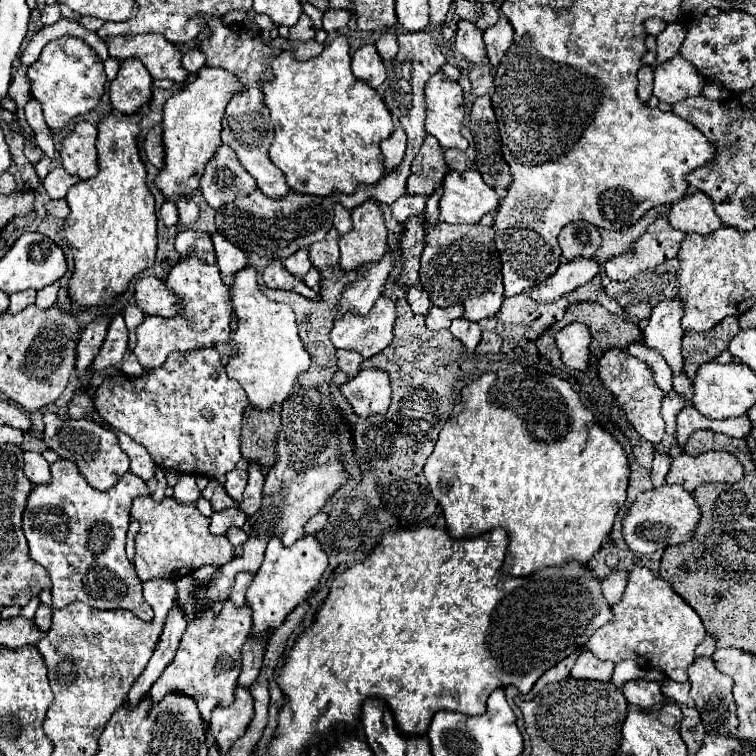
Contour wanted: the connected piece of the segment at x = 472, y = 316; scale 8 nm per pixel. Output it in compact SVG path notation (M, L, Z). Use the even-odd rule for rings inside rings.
M432 194L428 198L428 206L424 212L426 248L422 252L422 264L420 264L422 288L428 292L432 304L436 306L462 304L464 318L472 322L496 316L504 300L502 262L494 244L496 230L494 226L482 226L482 224L448 226L440 222L438 200L440 200L438 194Z

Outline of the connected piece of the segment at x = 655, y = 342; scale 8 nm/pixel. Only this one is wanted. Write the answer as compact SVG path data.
M680 296L666 298L652 310L648 326L644 330L644 344L660 350L672 372L682 370L682 354L680 354L680 342L684 336L684 328L680 324L682 316L684 316L684 300Z

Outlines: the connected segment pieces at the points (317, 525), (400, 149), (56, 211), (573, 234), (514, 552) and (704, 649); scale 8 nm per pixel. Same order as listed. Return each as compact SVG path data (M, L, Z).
M318 512L316 516L312 516L310 520L308 520L308 524L306 524L306 534L316 534L318 530L322 530L324 526L326 526L326 522L328 522L328 514L324 514L324 512Z
M398 124L396 130L386 140L382 140L380 148L382 148L384 158L386 158L386 170L392 170L394 166L398 166L400 160L404 158L404 152L406 152L406 132L404 132L404 128Z
M48 200L46 202L46 212L56 216L56 218L66 218L70 208L68 208L68 202L66 200Z
M570 222L562 228L558 242L566 260L572 260L576 256L592 258L594 252L600 248L600 234L598 228L588 222Z
M516 362L516 364L510 364L508 368L500 368L500 372L482 374L478 380L470 382L462 390L462 400L454 406L448 422L444 424L444 428L438 434L434 452L430 454L430 458L424 464L424 476L430 484L430 492L432 492L434 500L444 510L446 530L452 538L456 538L456 540L458 538L476 538L476 536L482 536L488 530L504 528L506 534L508 534L508 548L506 548L506 558L504 558L502 572L506 572L510 576L530 576L530 574L534 574L542 568L566 566L572 560L578 562L578 564L586 564L600 550L604 538L608 538L608 534L612 530L612 522L614 522L614 516L616 516L618 508L626 500L630 470L628 470L628 460L626 460L626 454L624 454L622 446L606 430L600 428L600 424L584 408L578 394L568 384L568 380L552 376L552 374L538 372L536 368L528 368L528 366L522 366L522 364Z
M706 636L696 648L696 656L712 656L714 650L716 650L716 638L714 636Z

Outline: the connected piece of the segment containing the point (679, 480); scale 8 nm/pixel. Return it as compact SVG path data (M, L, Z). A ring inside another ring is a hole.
M682 452L674 458L666 484L680 484L688 492L694 492L704 482L736 482L742 476L742 464L728 452L704 452L696 458Z

